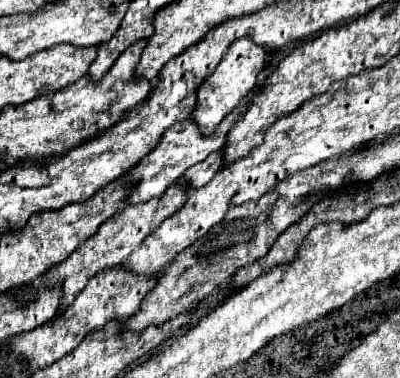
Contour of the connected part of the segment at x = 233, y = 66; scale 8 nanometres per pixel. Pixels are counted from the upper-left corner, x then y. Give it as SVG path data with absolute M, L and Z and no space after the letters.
M243 37L237 39L225 53L223 61L217 65L217 69L201 83L197 91L197 107L191 115L191 119L199 125L203 135L209 135L215 131L215 127L223 121L223 117L257 85L259 73L265 69L265 49L259 47L253 39Z

